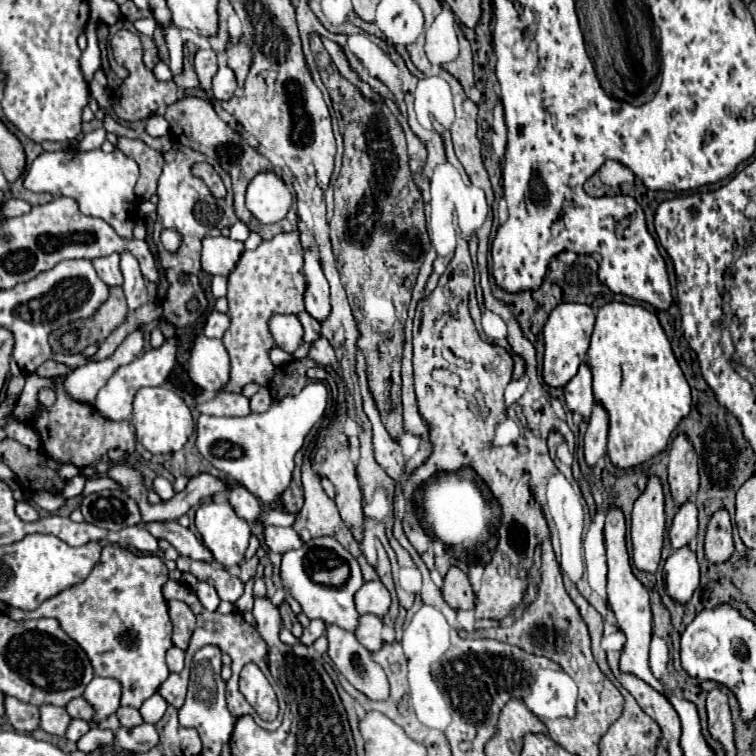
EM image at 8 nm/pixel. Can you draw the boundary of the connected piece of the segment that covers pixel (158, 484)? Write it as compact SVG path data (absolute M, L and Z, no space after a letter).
M156 476L154 482L152 482L152 490L162 498L162 500L170 500L174 496L174 490L172 490L172 484L164 478L164 476Z

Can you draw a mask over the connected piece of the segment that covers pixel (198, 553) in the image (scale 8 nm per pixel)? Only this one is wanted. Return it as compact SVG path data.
M176 520L148 522L148 524L144 524L144 528L156 540L168 540L182 556L188 556L188 558L194 558L194 560L204 560L204 562L214 562L208 548L192 534L192 530L182 528Z

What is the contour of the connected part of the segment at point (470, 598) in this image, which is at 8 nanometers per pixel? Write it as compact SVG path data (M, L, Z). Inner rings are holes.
M452 566L444 578L444 590L442 590L442 596L444 600L448 602L450 608L454 610L470 610L474 608L474 590L470 586L470 580L468 576Z

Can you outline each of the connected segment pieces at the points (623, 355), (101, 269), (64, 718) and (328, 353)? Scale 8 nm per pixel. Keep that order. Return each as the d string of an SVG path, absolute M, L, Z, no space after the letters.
M610 302L598 310L592 342L586 360L592 372L592 392L594 400L604 406L608 412L608 458L616 468L634 468L644 464L646 460L658 456L666 450L672 432L678 422L690 414L692 396L690 386L678 366L678 360L670 348L670 342L656 318L656 314L648 312L638 304Z
M110 254L110 256L104 256L104 258L92 260L98 276L108 286L122 286L122 272L118 268L118 262L120 262L120 254Z
M52 704L40 706L40 728L44 728L48 734L64 736L70 720L72 718L68 716L66 708L58 708L58 706L52 706Z
M322 336L308 346L308 358L312 358L314 362L318 362L322 366L334 366L336 364L334 350L332 350L330 342L326 338L322 338Z

